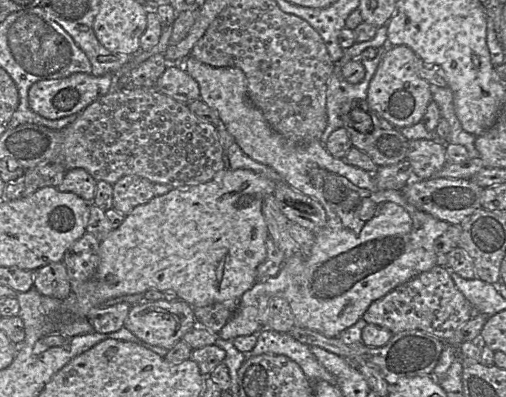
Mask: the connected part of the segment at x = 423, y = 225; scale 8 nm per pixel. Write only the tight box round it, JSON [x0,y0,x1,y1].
[183,56,451,341]

